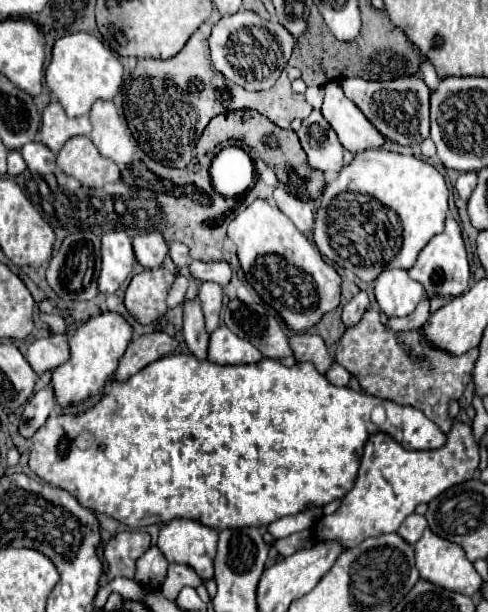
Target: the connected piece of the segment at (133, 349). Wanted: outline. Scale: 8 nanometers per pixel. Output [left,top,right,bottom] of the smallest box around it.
[115,331,177,381]

